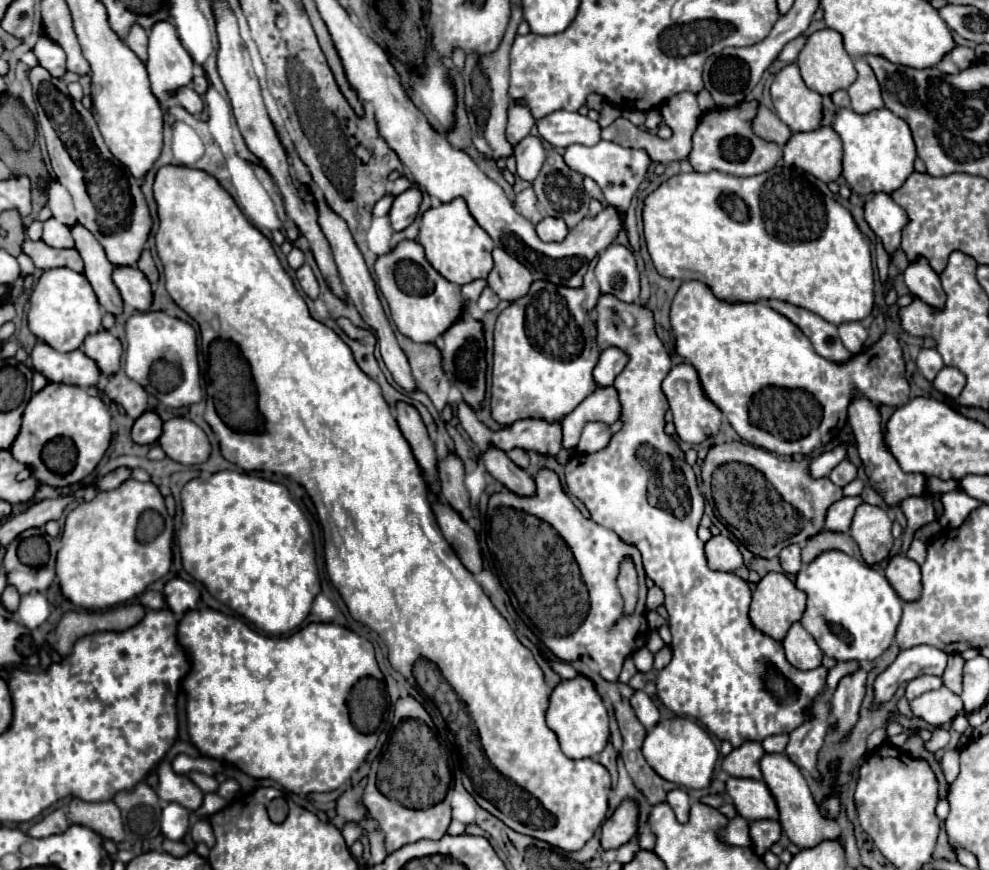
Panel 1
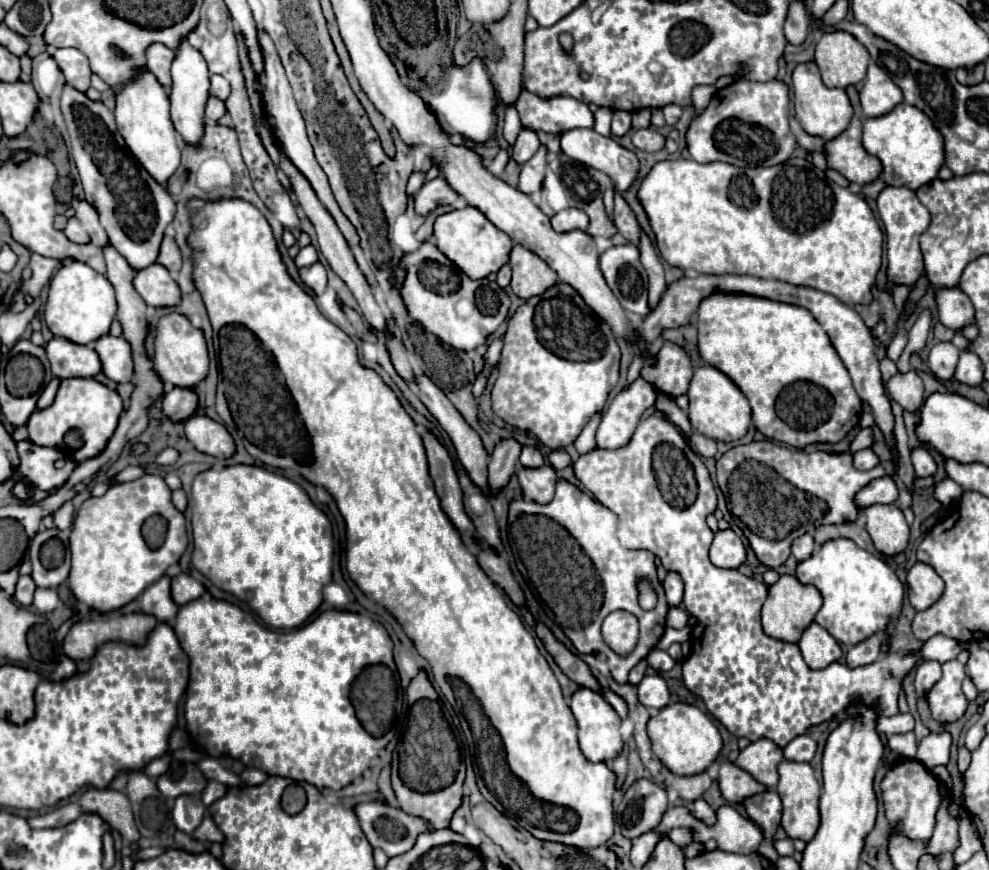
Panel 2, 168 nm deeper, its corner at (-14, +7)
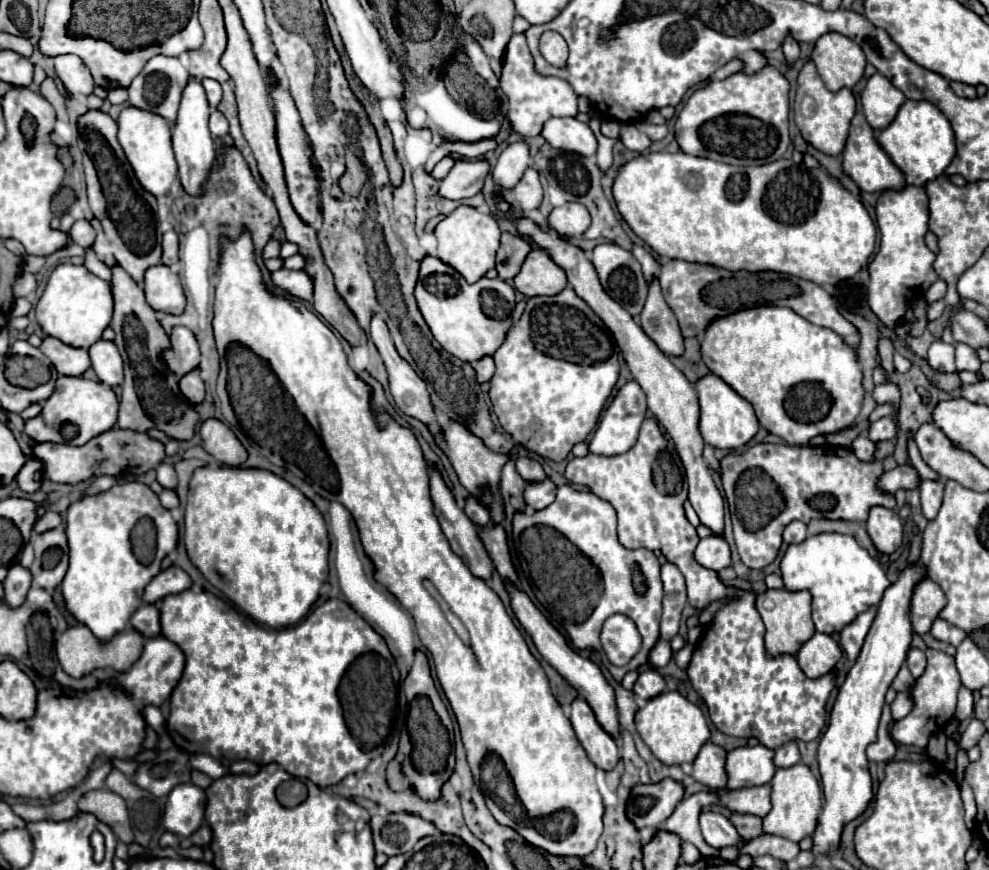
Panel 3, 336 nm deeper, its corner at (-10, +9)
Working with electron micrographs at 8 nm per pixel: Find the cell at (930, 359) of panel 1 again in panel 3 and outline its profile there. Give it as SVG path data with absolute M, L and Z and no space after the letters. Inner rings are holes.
M934 341L928 349L928 359L932 369L942 371L942 373L954 373L956 365L954 365L954 345L948 345L944 341Z

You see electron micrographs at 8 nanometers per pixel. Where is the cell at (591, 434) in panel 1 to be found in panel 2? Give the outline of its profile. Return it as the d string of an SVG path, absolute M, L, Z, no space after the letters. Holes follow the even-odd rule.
M642 377L632 381L626 389L622 389L610 407L604 411L596 443L600 449L618 449L624 447L636 431L642 413L654 405L656 401L656 387Z

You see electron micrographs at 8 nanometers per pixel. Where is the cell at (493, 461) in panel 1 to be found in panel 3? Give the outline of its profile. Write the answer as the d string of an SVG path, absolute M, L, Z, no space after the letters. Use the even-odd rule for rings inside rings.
M550 477L542 479L542 481L532 481L532 483L526 483L526 489L524 489L524 499L526 503L532 507L532 509L544 509L548 507L556 497L556 485Z

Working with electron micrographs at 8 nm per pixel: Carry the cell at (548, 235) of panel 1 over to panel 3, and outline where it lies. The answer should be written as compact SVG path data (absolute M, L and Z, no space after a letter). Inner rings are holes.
M566 203L562 207L552 209L548 223L554 231L558 231L558 235L574 237L582 235L590 227L590 213L586 213L584 205Z

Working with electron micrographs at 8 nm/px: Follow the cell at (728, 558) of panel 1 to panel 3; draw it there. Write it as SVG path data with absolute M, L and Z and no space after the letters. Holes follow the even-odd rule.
M710 535L706 539L700 539L694 555L702 567L714 569L714 571L722 571L732 563L728 541L720 535Z

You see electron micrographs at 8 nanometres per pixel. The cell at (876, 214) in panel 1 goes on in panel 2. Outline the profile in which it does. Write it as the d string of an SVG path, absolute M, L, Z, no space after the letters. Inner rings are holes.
M886 187L878 195L878 215L886 229L886 255L888 255L886 279L888 279L888 283L910 287L926 273L918 239L930 225L930 211L920 203L920 199L916 197L916 193L912 189Z

